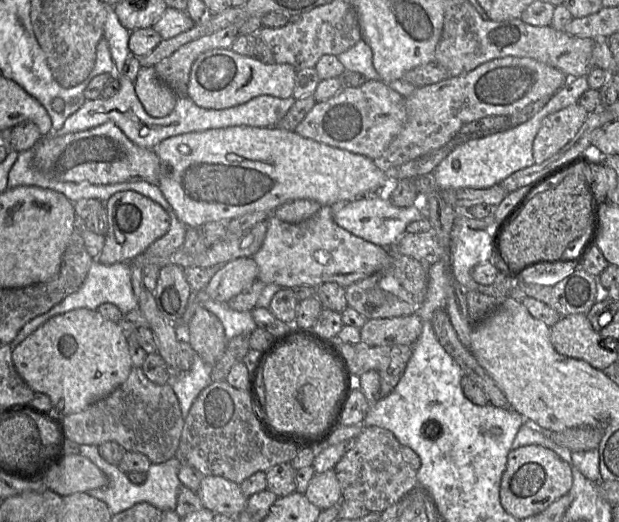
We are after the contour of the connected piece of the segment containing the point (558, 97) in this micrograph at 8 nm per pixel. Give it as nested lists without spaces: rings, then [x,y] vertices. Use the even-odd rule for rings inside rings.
[[[587,76],[570,78],[535,115],[513,128],[472,139],[457,146],[432,172],[440,189],[474,188],[484,189],[499,184],[513,173],[535,164],[532,146],[542,120],[561,109],[576,104],[580,96],[589,89]]]

